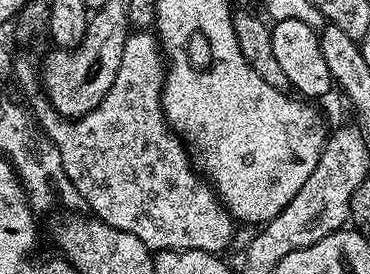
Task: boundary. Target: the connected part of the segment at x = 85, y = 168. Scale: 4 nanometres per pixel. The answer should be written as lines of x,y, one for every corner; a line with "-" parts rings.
132,32
129,33
126,40
126,48
122,52
122,68
118,68
118,76
114,76
114,84
110,88
110,92
102,100
102,104
98,104
98,108
91,110
89,114
82,115
81,118
62,118
60,113
56,111
56,107
48,101
47,97
39,96
32,102
31,109
34,111
35,121
38,123
39,129
48,135
48,138
58,148
58,152
62,156
62,168
66,168
66,176
72,187
76,189
84,198
84,206
87,207
95,217
100,221
110,224
114,228
118,228
122,232
130,232
134,236
138,236
138,240
142,240
142,244
146,244
148,249
153,252
162,250
201,250
207,254
219,255
220,250
224,250
232,242
232,226
234,227
234,219
228,213
219,198
216,197
216,191
197,171
194,169
193,159
190,157
189,151
186,149
185,143
180,135
172,131
171,126
164,118
164,109
160,103
160,97
164,91
164,71
166,69
166,59
164,51
160,49
159,41
152,32

